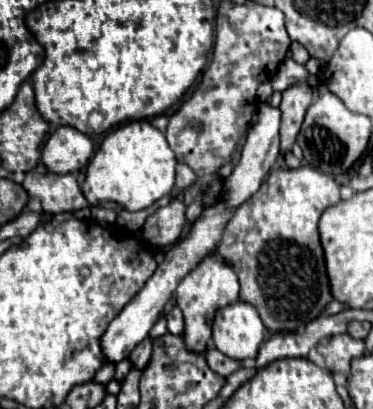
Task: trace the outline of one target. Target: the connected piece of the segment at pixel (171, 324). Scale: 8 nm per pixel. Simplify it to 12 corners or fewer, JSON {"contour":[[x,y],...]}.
{"contour":[[177,305],[167,313],[167,329],[183,335],[183,315]]}

